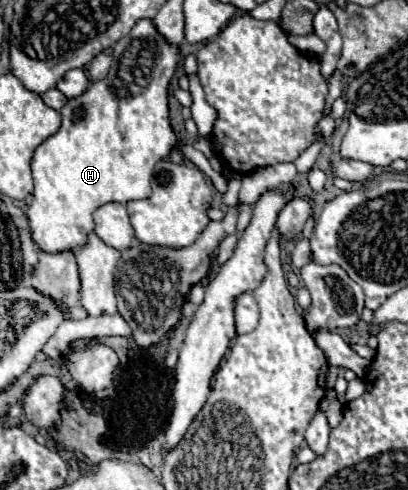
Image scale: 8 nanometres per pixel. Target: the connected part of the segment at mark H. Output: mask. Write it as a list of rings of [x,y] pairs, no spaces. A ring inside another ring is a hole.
[[[145,18],[141,22],[137,22],[133,26],[133,30],[125,36],[125,38],[119,38],[117,44],[113,46],[113,66],[107,74],[107,78],[103,80],[97,80],[97,82],[91,82],[91,86],[85,90],[85,94],[77,96],[77,98],[71,98],[63,110],[61,110],[61,116],[63,116],[63,124],[61,128],[49,136],[45,142],[41,142],[33,154],[33,164],[31,164],[31,170],[33,170],[33,180],[35,180],[35,192],[33,192],[33,202],[27,210],[27,216],[29,216],[29,228],[31,228],[31,236],[33,240],[47,252],[63,252],[63,250],[75,250],[79,246],[85,244],[87,240],[87,234],[93,232],[93,212],[107,204],[107,202],[129,202],[129,200],[141,200],[141,198],[147,198],[151,194],[151,186],[149,186],[149,178],[153,174],[153,166],[163,158],[167,156],[175,146],[177,146],[177,136],[169,124],[169,82],[175,74],[175,68],[177,68],[177,62],[181,60],[181,52],[179,52],[179,46],[173,46],[169,42],[165,42],[165,36],[159,34],[159,30],[153,26],[153,20]]]

